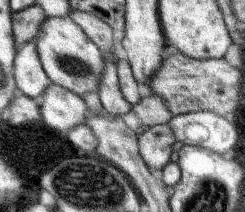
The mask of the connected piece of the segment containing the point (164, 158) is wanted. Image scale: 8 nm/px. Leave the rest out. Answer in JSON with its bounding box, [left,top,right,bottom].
[139,124,177,172]

